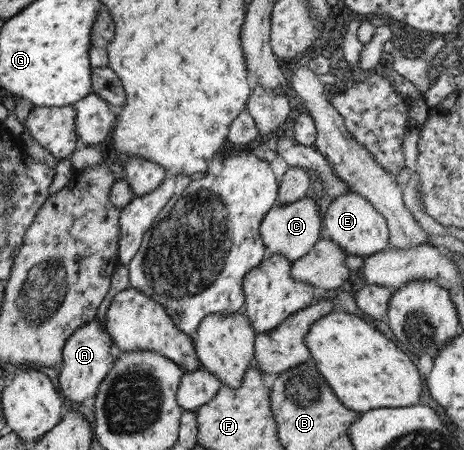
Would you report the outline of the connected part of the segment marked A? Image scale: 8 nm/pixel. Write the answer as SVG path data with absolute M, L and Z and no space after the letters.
M103 319L92 320L77 327L66 338L64 347L62 347L61 363L57 373L59 393L72 403L80 403L88 397L94 397L102 379L112 367L114 356L113 343L105 330Z

